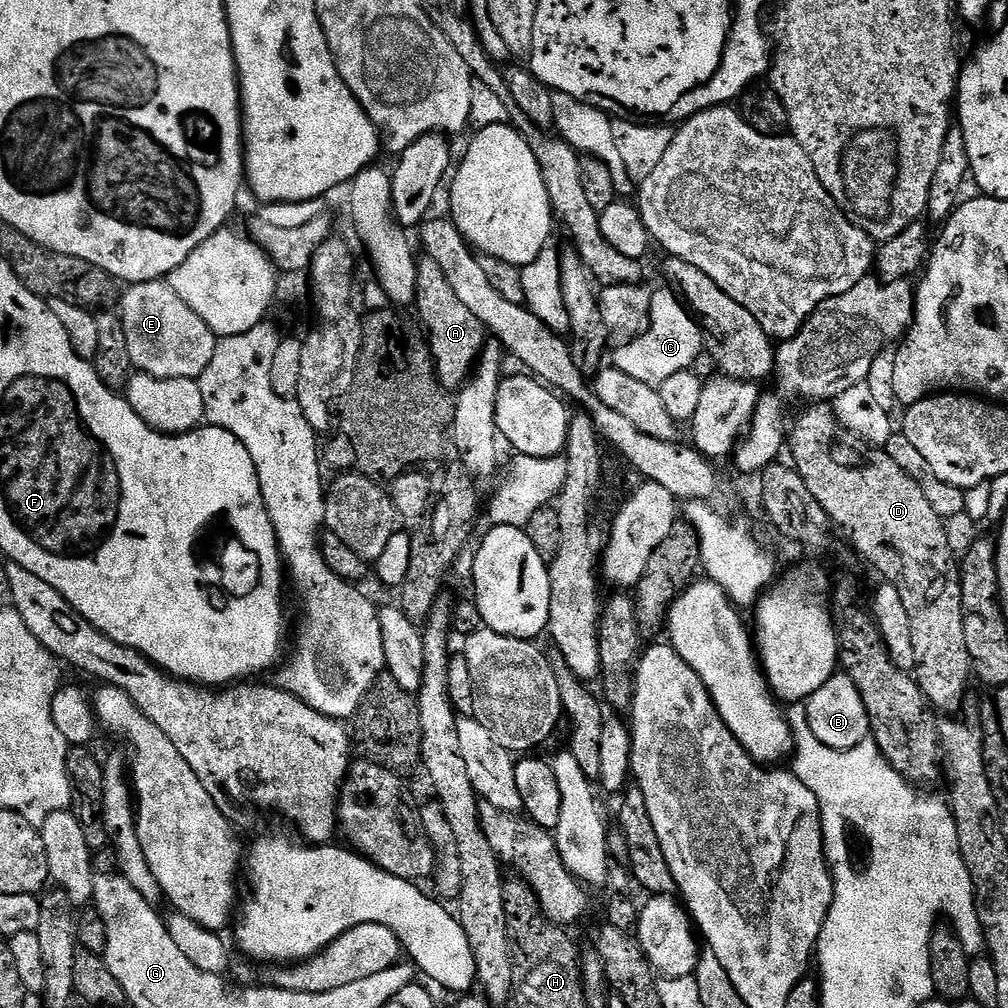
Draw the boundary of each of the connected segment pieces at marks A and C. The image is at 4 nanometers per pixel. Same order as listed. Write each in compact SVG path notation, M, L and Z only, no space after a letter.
M421 255L416 262L416 302L414 311L420 315L424 328L428 331L426 343L430 349L433 364L436 365L436 376L446 390L456 390L469 379L478 351L485 343L485 329L481 328L478 318L462 306L458 294L446 282L446 274L442 274L438 262L434 258Z
M667 286L652 292L652 305L643 331L621 344L624 345L613 354L611 363L622 370L622 374L630 374L630 378L638 378L638 382L646 382L654 389L659 389L660 384L673 374L689 371L700 352L702 356L705 351L704 333L699 324Z

